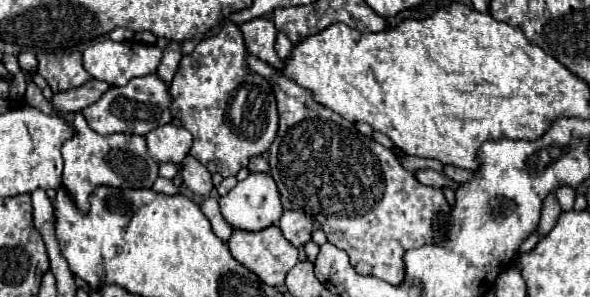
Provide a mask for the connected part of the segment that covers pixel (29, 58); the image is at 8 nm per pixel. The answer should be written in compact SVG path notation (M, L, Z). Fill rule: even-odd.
M23 51L23 53L19 53L19 65L27 73L35 73L35 69L37 69L37 57L33 53L29 53L29 51Z

